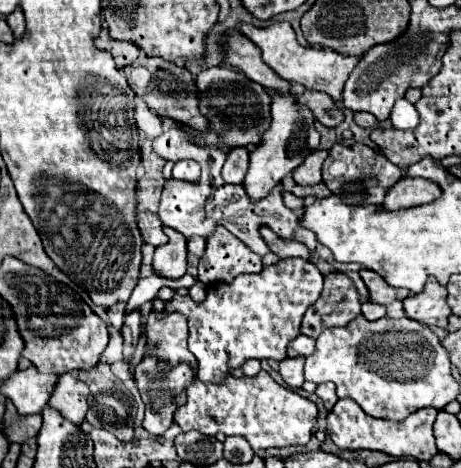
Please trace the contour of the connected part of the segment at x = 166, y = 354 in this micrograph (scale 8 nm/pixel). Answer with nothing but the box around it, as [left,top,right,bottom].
[146,301,196,365]

